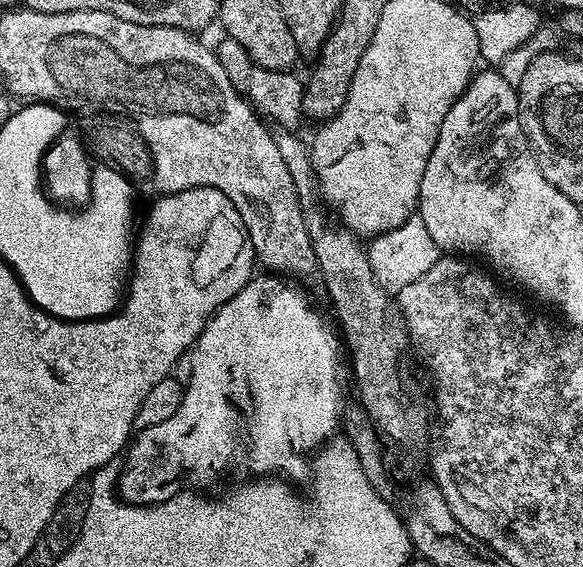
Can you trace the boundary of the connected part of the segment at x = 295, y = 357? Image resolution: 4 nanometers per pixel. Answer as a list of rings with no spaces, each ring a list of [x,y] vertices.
[[[281,274],[255,275],[238,293],[232,298],[228,298],[228,302],[224,302],[224,306],[220,306],[214,312],[213,318],[204,326],[204,330],[198,335],[198,343],[192,349],[194,373],[190,376],[190,384],[188,380],[185,385],[180,410],[176,410],[176,414],[172,414],[172,418],[160,422],[160,426],[148,426],[138,433],[134,452],[130,452],[128,459],[126,476],[122,476],[122,487],[116,491],[125,504],[163,504],[187,490],[206,490],[209,484],[214,484],[221,478],[226,463],[233,458],[234,451],[238,448],[238,408],[230,401],[230,396],[226,393],[226,384],[230,388],[236,387],[237,384],[243,384],[244,387],[250,388],[250,408],[254,411],[254,421],[250,424],[250,464],[256,471],[262,472],[258,474],[274,474],[277,473],[274,472],[277,468],[283,468],[290,476],[300,475],[305,468],[306,471],[308,468],[308,460],[302,456],[308,455],[307,457],[309,457],[311,453],[321,449],[322,445],[337,433],[334,431],[337,430],[338,423],[342,420],[342,352],[344,356],[344,344],[335,325],[333,323],[330,325],[310,305],[309,298],[294,284],[297,283],[291,282]]]

